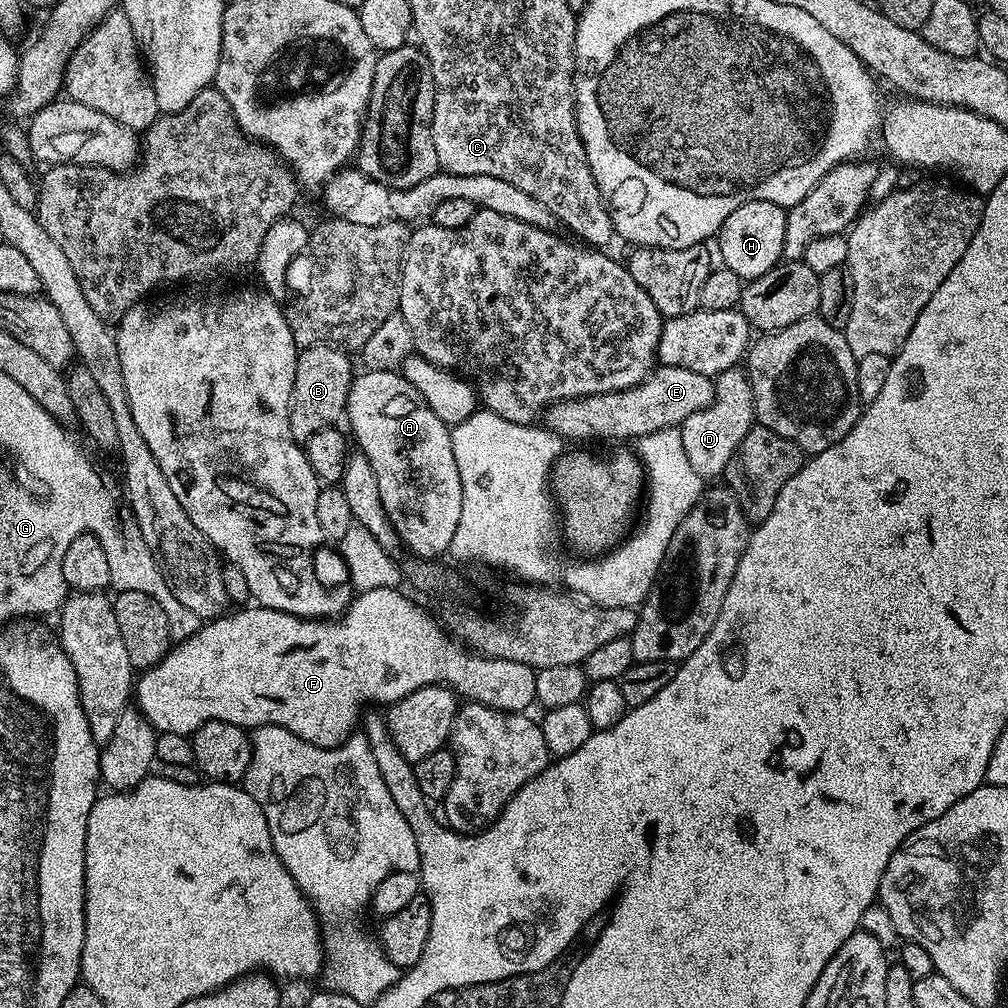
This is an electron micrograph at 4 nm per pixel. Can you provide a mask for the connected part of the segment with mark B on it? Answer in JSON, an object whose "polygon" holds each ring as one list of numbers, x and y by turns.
{"polygon":[[327,344,307,345,297,353,290,408,293,432,310,434,331,428,341,421,347,411,349,388,354,375,347,356,349,355,343,349]]}

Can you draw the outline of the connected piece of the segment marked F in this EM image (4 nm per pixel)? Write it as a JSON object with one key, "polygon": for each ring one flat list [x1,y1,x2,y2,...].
{"polygon":[[380,588,369,592,361,592,344,609,339,618,305,618,259,606,244,606,239,610,232,610,236,612,229,611,227,614,217,616,216,619,209,619,190,638,179,641,175,646,172,646,168,653,161,658,160,664,156,664,152,668,145,668,139,673,134,684,135,707,141,716,145,716,152,723,152,727,156,729,157,733,169,732,170,734,182,734,191,737,192,733,198,730,198,726,202,726,211,720,237,724,238,727,245,730,260,728,264,724,273,724,279,728,290,730,290,734,294,734,319,748,338,748,349,736,353,735,361,723,362,713,365,711,364,703,367,700,372,703,372,706,376,706,376,703,391,706,394,702,406,698,406,694,431,684,451,686,461,697,467,698,469,701,484,704,488,708,500,708,504,712,524,712,528,710,528,707,533,707,533,693,531,691,520,692,521,665,514,663,512,660,493,660,486,656,473,654,467,647,457,643,445,631,442,624,442,629,440,629,439,622,431,620,426,609,419,608,414,601,407,600,400,592,402,591,396,588]]}

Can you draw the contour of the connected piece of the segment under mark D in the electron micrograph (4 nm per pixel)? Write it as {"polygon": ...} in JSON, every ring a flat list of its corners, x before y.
{"polygon":[[735,366,725,372,720,373,719,376,715,377,714,383,716,385,716,393,714,398,710,402,710,406,706,406,702,410,698,410,698,414,690,414,690,418,686,418,680,424,680,437,682,438,682,450,686,450,686,458,690,461,690,466,694,466,694,470,698,470,698,474,705,478,711,478,711,476,720,476,728,468,728,463,736,456,736,451,740,448,740,443,748,436,748,431,751,430,752,424,754,428,754,421,756,420,756,407,754,406,754,394,752,393,752,387,748,381,748,373,743,367]]}

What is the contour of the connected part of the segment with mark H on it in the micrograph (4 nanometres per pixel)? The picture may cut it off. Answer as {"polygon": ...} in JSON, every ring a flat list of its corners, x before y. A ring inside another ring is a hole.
{"polygon":[[751,200,738,206,738,210,734,210,730,218,726,218,718,233,720,256,724,259,721,260,723,267,734,270,734,274,738,274,745,282,757,280,762,274,776,267,781,263,784,254,787,217,787,211,774,202]]}

